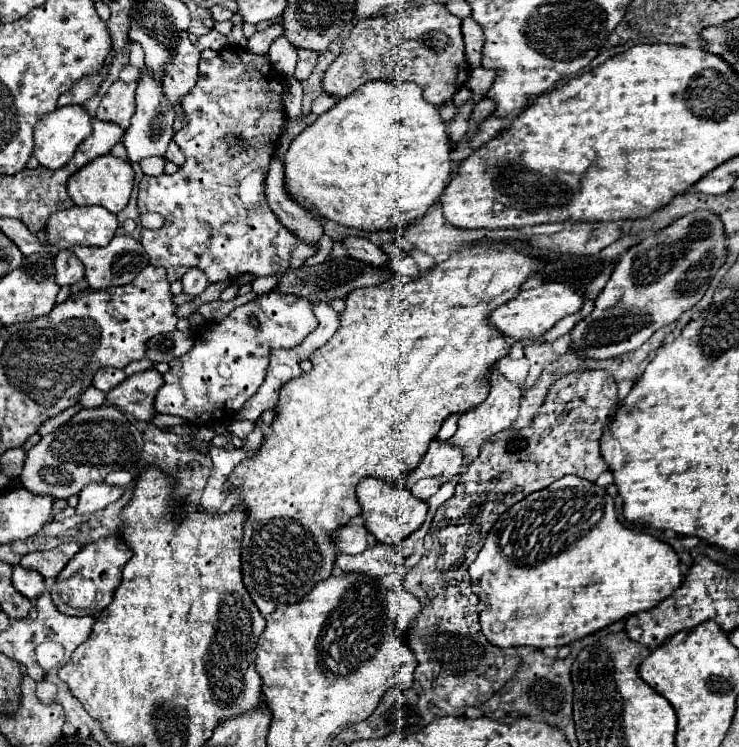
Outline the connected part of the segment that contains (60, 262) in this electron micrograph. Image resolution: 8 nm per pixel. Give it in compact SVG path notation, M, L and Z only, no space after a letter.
M60 251L56 255L56 281L60 285L74 285L82 277L84 277L84 267L72 255L72 251Z

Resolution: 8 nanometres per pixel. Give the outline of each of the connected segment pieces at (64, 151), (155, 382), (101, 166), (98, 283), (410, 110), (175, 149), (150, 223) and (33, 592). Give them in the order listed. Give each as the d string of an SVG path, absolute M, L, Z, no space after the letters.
M84 107L54 109L48 115L44 115L44 119L42 119L42 123L38 123L38 127L34 127L32 157L36 157L38 163L46 169L60 169L72 159L76 147L90 135L90 131L92 131L92 117L88 115L88 111Z
M148 369L126 377L118 387L106 393L106 403L116 405L122 411L128 411L138 421L148 421L156 415L154 395L162 387L162 375L156 369Z
M102 155L84 165L68 179L68 195L72 197L74 205L100 205L116 215L128 205L132 183L134 183L134 171L128 161L118 159L114 155Z
M116 235L106 247L76 247L74 255L86 267L86 279L92 289L106 289L134 281L134 277L148 265L146 251L132 235Z
M368 81L362 87L358 87L358 91L354 91L352 95L336 101L336 105L326 111L324 115L320 115L312 125L308 125L300 135L294 137L294 141L290 143L286 155L284 155L284 173L286 173L286 193L292 195L292 199L296 203L300 203L302 207L316 211L320 217L330 219L338 225L344 227L354 227L354 229L362 229L362 231L382 231L382 229L394 229L394 227L406 227L412 221L420 219L428 207L432 207L438 199L440 193L444 191L444 187L450 181L450 169L452 169L452 159L450 159L450 145L448 145L448 135L446 135L446 125L440 119L440 113L434 105L426 103L426 99L422 97L422 89L414 83L404 83L404 85L394 85L392 81Z
M172 141L170 145L168 145L168 151L166 151L166 161L172 161L174 165L182 165L184 163L184 155L182 155L182 151L180 151L180 147Z
M144 213L140 215L140 223L144 228L158 229L164 225L164 219L157 213Z
M14 567L14 573L12 573L12 583L14 587L24 595L28 597L30 601L34 601L38 595L42 595L42 591L46 589L44 587L44 579L42 575L38 575L38 571L30 571L30 569L24 569L24 567Z

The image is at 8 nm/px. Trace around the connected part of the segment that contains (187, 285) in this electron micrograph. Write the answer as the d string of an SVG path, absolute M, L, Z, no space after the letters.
M192 269L182 277L182 285L184 285L184 293L186 295L196 297L208 286L208 279L200 269Z

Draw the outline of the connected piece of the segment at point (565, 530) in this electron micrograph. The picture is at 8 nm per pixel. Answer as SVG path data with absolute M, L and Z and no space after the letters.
M566 475L564 479L558 479L556 483L552 483L548 489L536 491L532 495L528 495L526 499L522 499L520 503L516 503L514 507L510 507L492 527L490 535L486 537L484 547L478 553L478 559L470 565L468 569L470 573L470 583L472 583L472 591L478 595L480 603L484 609L480 609L480 625L482 625L482 633L486 635L486 639L490 643L494 643L496 647L520 647L520 645L528 645L528 647L536 647L536 649L544 649L544 647L562 647L562 645L570 645L576 639L582 639L590 633L596 633L612 623L616 623L622 617L640 613L640 611L648 611L650 607L658 605L660 599L670 597L680 585L682 585L682 575L680 575L680 561L678 555L674 553L674 549L668 543L658 541L652 535L646 533L634 533L626 527L622 527L622 523L616 519L616 511L614 511L614 501L608 493L604 493L598 485L580 479L576 475Z

